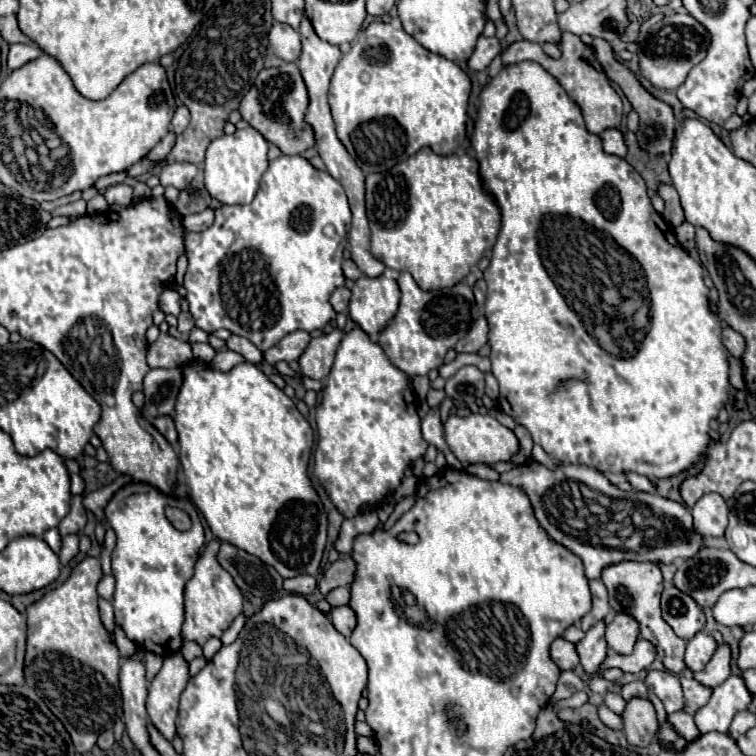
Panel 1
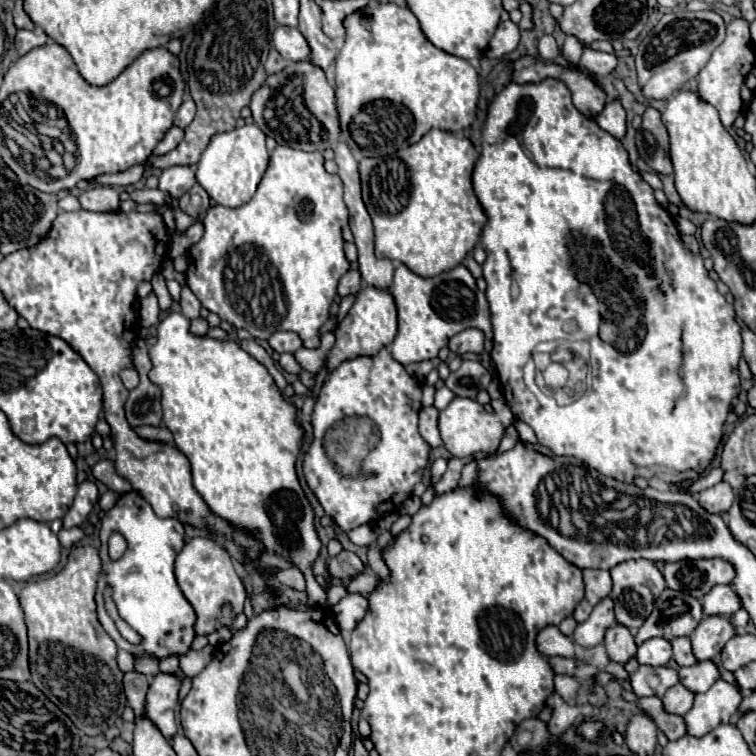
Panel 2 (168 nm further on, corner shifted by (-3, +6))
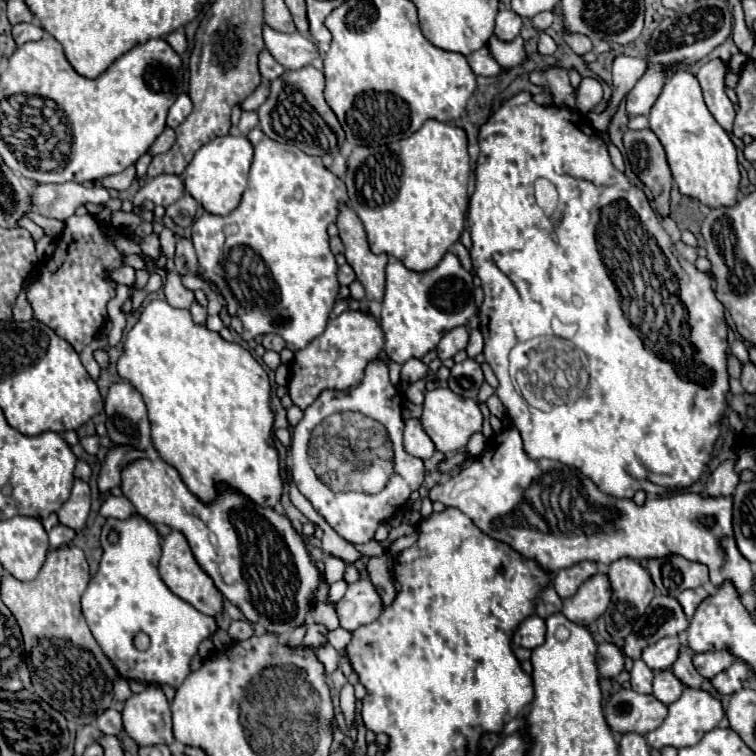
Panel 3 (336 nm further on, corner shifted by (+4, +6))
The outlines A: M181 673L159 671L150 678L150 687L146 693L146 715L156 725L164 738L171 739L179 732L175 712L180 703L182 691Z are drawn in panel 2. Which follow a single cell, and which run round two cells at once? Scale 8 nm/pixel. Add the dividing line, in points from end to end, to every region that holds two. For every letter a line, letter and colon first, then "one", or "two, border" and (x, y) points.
A: one

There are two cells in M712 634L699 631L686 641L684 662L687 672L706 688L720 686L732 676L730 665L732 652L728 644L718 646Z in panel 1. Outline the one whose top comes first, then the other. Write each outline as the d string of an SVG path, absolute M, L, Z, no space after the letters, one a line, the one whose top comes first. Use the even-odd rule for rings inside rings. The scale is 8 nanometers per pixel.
M699 631L693 638L686 641L686 652L684 654L684 662L687 672L698 672L705 668L707 662L711 660L718 648L712 634L706 631Z
M726 643L718 646L705 668L698 672L692 672L693 679L711 689L723 684L729 676L732 676L730 670L732 652L729 647Z

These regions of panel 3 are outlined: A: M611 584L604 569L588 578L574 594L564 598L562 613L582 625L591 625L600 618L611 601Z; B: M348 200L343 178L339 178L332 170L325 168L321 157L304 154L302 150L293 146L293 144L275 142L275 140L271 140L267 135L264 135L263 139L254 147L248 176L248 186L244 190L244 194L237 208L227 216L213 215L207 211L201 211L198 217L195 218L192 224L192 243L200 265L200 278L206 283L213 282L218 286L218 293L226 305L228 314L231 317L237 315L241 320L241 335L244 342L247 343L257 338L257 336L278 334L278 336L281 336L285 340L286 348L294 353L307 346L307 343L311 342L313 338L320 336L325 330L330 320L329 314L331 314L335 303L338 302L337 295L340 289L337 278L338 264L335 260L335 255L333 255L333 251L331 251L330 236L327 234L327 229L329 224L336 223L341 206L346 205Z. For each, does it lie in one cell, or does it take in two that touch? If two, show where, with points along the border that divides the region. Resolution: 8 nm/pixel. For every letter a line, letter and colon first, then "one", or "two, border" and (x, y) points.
A: one
B: one

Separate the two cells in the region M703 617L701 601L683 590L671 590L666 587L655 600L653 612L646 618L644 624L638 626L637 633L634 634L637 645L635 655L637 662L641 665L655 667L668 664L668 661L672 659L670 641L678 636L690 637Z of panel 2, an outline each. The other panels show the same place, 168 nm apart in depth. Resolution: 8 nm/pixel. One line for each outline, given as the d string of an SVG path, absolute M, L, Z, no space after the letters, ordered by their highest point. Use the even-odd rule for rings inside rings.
M664 589L655 600L653 612L635 633L636 645L659 637L671 641L678 636L690 637L703 620L701 601L683 590Z
M654 637L637 645L637 662L647 666L664 666L672 659L672 646L666 638Z

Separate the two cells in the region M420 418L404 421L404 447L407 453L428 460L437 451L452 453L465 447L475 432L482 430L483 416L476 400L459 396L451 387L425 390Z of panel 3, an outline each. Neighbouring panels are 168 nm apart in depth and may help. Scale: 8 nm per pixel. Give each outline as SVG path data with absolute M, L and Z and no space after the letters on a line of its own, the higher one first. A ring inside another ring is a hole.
M451 387L425 390L424 396L421 417L418 420L437 451L449 455L452 451L460 450L475 432L482 430L483 416L476 400L459 396Z
M418 418L404 421L404 447L407 453L421 460L428 460L436 452L435 444L424 433Z

